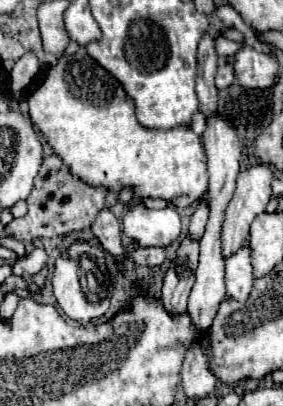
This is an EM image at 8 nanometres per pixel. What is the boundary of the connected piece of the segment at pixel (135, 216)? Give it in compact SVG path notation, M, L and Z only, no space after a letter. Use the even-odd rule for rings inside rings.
M133 202L123 216L123 230L129 238L137 240L141 248L169 246L181 236L181 218L175 206L149 210L147 206Z

